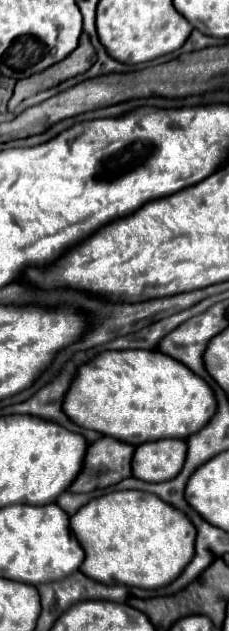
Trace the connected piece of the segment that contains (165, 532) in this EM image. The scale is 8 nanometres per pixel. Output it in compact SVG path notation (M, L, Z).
M141 490L111 492L85 504L71 516L71 528L85 548L83 574L103 584L125 584L145 590L167 586L187 568L195 526L175 506Z

